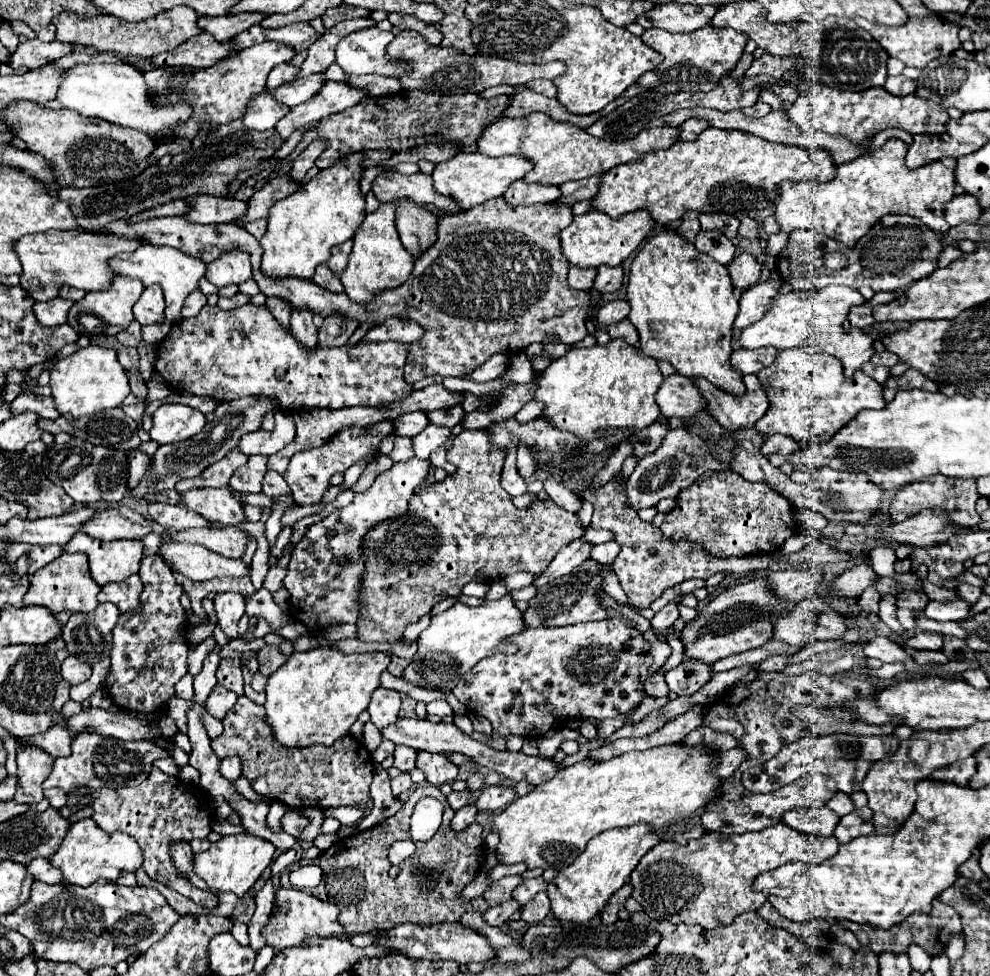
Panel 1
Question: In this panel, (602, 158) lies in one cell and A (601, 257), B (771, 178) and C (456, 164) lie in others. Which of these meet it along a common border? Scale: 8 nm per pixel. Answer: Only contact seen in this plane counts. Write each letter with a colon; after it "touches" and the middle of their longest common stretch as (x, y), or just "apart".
A: apart
B: touches (642, 154)
C: touches (510, 155)

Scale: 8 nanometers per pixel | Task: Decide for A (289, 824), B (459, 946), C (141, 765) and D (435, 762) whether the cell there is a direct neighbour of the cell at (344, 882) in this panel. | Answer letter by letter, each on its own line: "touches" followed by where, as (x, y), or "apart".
A: apart
B: touches (421, 924)
C: apart
D: touches (432, 783)

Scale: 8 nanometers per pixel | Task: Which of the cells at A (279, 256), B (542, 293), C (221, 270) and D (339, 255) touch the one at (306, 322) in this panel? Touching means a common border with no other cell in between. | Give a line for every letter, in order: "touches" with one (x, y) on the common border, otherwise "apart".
A: apart
B: touches (305, 306)
C: apart
D: apart

